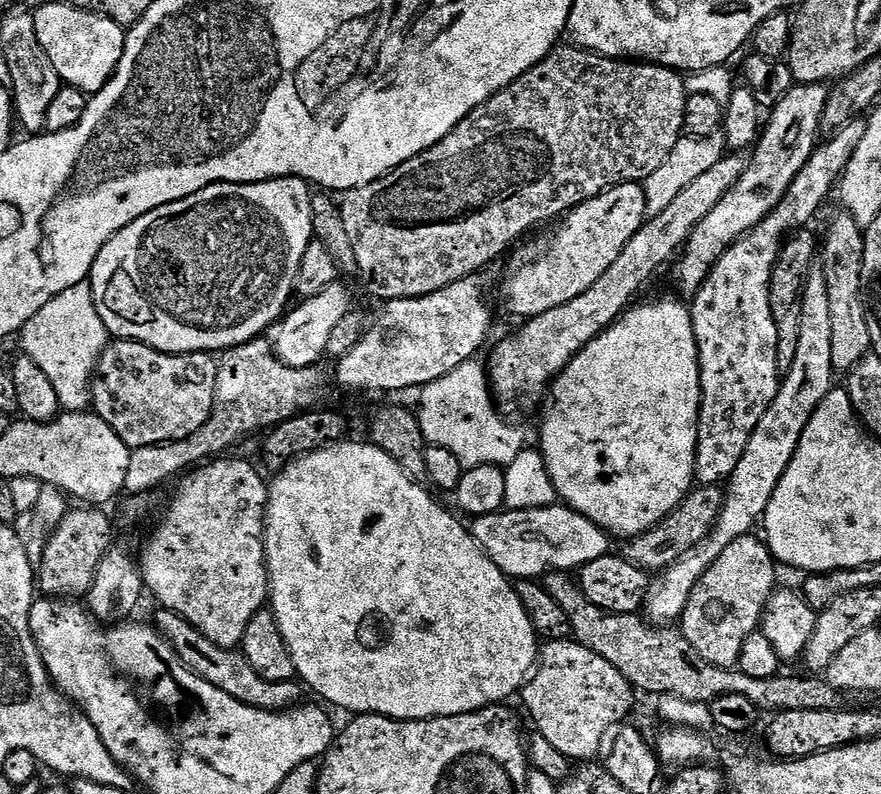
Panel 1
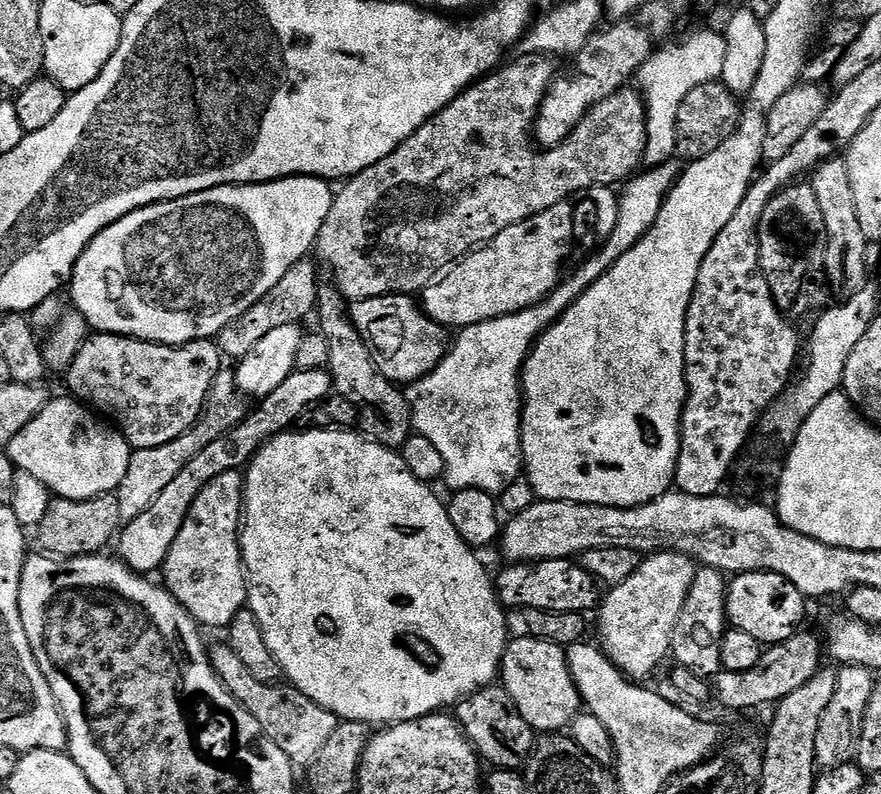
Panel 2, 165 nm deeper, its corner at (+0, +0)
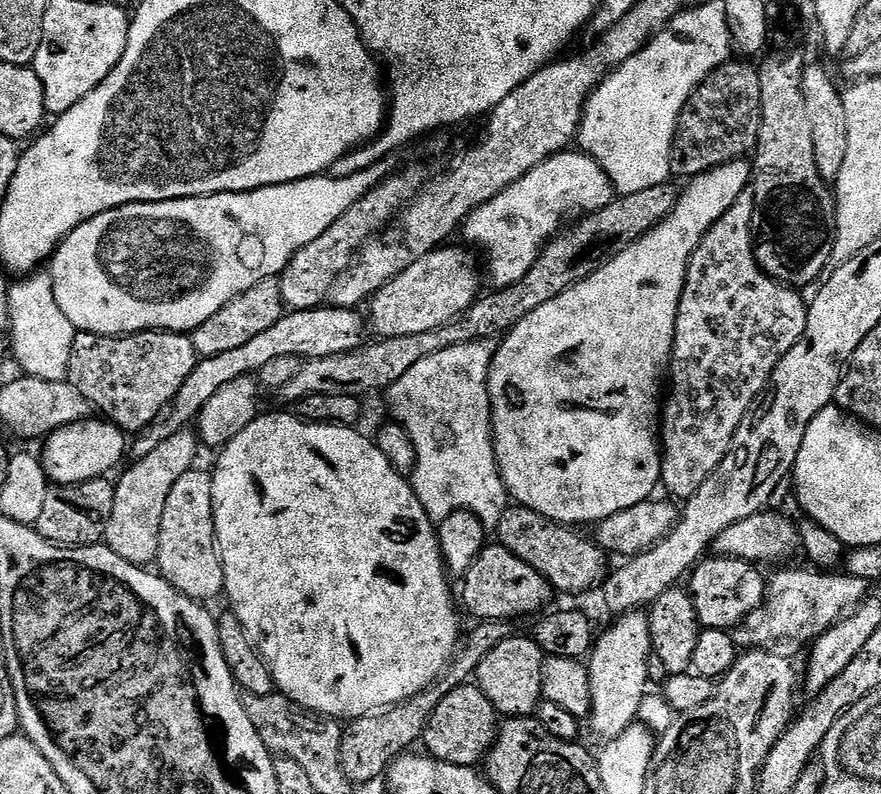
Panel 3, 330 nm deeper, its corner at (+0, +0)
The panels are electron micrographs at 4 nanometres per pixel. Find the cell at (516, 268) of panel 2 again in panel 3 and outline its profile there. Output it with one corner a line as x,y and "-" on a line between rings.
441,246
435,252
426,254
426,258
418,258
418,262
414,262
414,266
407,268
402,274
398,274
393,280
389,280
386,286
382,286
376,295
370,301
372,307
372,322
370,318
370,328
377,333
377,337
383,338
386,336
401,336
402,334
422,334
422,330
434,330
434,326
442,326
446,322
450,322
458,314
462,314
462,310
466,310
473,304
474,301
481,295
482,289
480,284
476,281
476,272
472,269
472,264
468,261
468,256
460,248
448,248
449,246

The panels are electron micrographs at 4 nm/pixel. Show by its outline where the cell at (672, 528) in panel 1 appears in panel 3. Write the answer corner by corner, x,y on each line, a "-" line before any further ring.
509,506
504,509
500,518
500,525
494,529
498,543
510,554
522,558
538,574
542,574
552,583
553,589
560,592
588,592
591,588
599,589
608,579
610,571
609,553
600,547
595,539
587,540
579,536
579,531
573,530
569,525
556,524
547,520
529,508

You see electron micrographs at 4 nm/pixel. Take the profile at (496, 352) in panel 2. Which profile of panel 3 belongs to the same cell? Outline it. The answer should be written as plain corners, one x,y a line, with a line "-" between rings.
479,340
478,342
470,342
462,346
450,346
450,350
442,350
438,354
430,354
430,358
422,358
422,362
416,363
415,366
410,366
410,370
406,370
406,374
402,374
402,378
398,378
398,382
394,382
386,389
388,408
392,411
391,419
395,423
400,424
406,430
406,434
410,434
410,442
414,442
416,465
412,473
410,473
411,486
416,492
418,502
422,502
426,514
433,522
450,518
450,514
455,512
470,512
484,525
485,529
494,530
500,525
500,518
504,513
504,509
509,507
510,497
506,486
502,482
502,474
496,464
496,451
492,445
492,407
490,406
490,394
488,393
488,371
492,365
496,349
497,345
492,340

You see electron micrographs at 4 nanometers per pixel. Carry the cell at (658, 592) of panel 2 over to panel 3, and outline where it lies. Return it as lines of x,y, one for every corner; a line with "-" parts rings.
643,611
626,612
617,615
615,620
616,624
595,637
586,664
592,695
590,721
604,742
618,738
631,724
637,723
639,716
636,715
644,704
644,691
650,687
648,666
653,655
648,618

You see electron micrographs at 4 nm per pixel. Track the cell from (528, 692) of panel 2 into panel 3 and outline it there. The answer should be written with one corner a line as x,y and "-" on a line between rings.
513,634
508,640
498,642
498,646
494,646
494,650
490,650
486,658
482,658
482,662
476,667
474,680
486,694
486,698
490,698
501,717
531,717
539,709
544,695
542,670
545,659
544,652
535,639
528,637
527,640
520,634

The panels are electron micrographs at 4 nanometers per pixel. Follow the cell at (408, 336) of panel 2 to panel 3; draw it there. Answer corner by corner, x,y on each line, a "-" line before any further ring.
331,306
301,312
288,310
282,318
278,318
278,322
274,322
274,326
270,326
270,330
250,338
250,342
243,346
237,346
235,350
226,350
226,354
214,354
197,359
194,374
190,374
186,382
182,382
182,390
178,390
178,394
165,406
164,413
149,428
135,433
130,444
131,459
138,461
146,458
146,454
151,454
157,446
162,446
166,438
174,438
174,434
185,431
191,425
188,423
191,420
193,423
199,417
202,406
206,406
206,402
210,402
210,398
214,398
214,394
218,394
222,386
230,386
230,382
243,376
258,374
266,366
266,362
271,362
274,358
297,356
301,361
306,361
315,357
352,352
361,347
365,341
363,338
366,322
365,319
363,322
360,314
355,309

